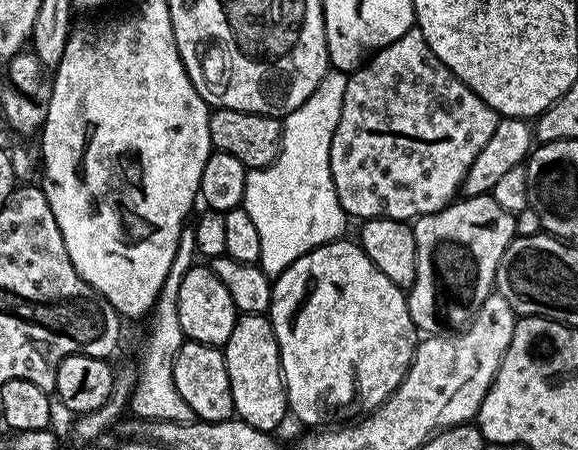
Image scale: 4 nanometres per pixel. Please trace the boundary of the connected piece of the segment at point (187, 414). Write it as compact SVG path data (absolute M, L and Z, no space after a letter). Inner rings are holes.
M184 225L181 236L177 240L177 252L173 256L173 264L169 264L169 273L165 276L165 284L161 284L161 292L153 307L155 323L147 334L147 343L143 346L143 355L139 358L139 370L135 374L135 386L131 390L129 410L134 417L152 418L153 420L177 420L178 422L196 421L193 408L181 400L181 392L177 392L177 384L173 384L173 364L177 352L181 352L184 344L181 320L177 316L177 296L181 293L181 284L185 281L185 272L196 265L197 240L194 225Z

